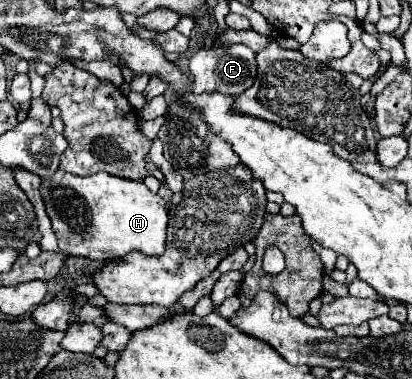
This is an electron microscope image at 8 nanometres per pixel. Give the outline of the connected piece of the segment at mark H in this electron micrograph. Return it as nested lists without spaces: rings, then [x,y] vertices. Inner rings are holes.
[[[58,170],[54,176],[42,180],[40,194],[58,238],[58,248],[70,256],[114,260],[132,250],[150,256],[164,252],[168,212],[164,200],[150,192],[144,182],[132,182],[106,172],[74,176]]]

